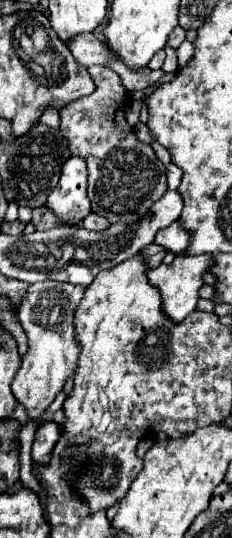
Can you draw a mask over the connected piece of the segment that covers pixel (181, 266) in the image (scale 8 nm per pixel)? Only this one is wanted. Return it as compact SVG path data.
M177 255L171 265L159 265L149 271L149 283L159 289L161 303L163 303L163 315L171 319L173 323L181 323L197 305L199 301L199 289L203 285L203 273L207 273L211 267L209 255Z

